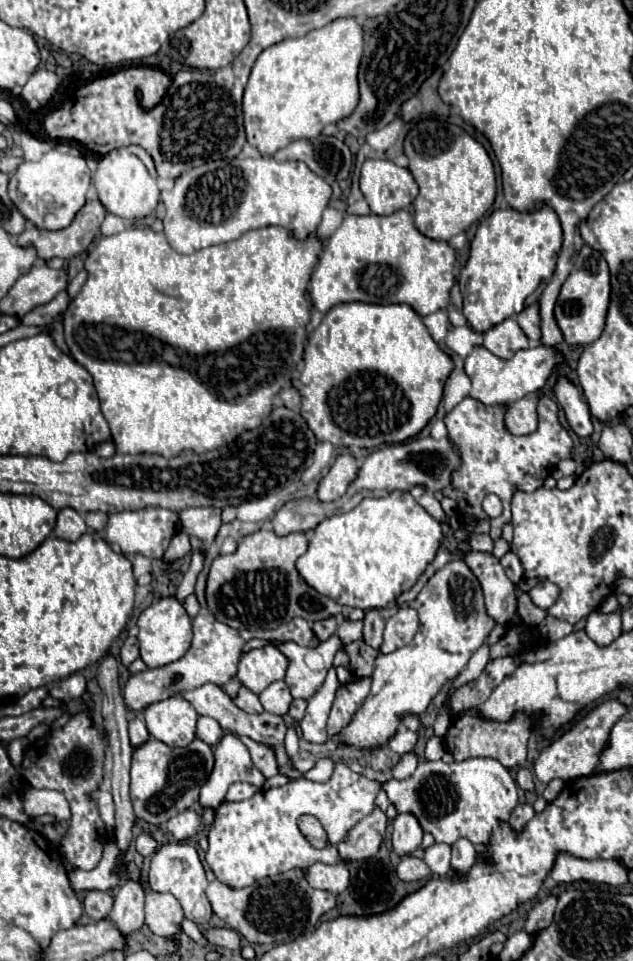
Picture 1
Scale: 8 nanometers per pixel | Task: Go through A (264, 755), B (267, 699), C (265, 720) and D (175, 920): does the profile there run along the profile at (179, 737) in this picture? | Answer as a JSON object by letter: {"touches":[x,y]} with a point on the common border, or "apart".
{"A":"apart","B":"apart","C":{"touches":[191,704]},"D":"apart"}

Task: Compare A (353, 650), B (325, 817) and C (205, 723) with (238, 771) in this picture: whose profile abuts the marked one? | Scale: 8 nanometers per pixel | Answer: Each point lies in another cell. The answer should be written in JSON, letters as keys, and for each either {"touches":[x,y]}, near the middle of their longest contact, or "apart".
{"A":"apart","B":{"touches":[219,805]},"C":{"touches":[219,740]}}

